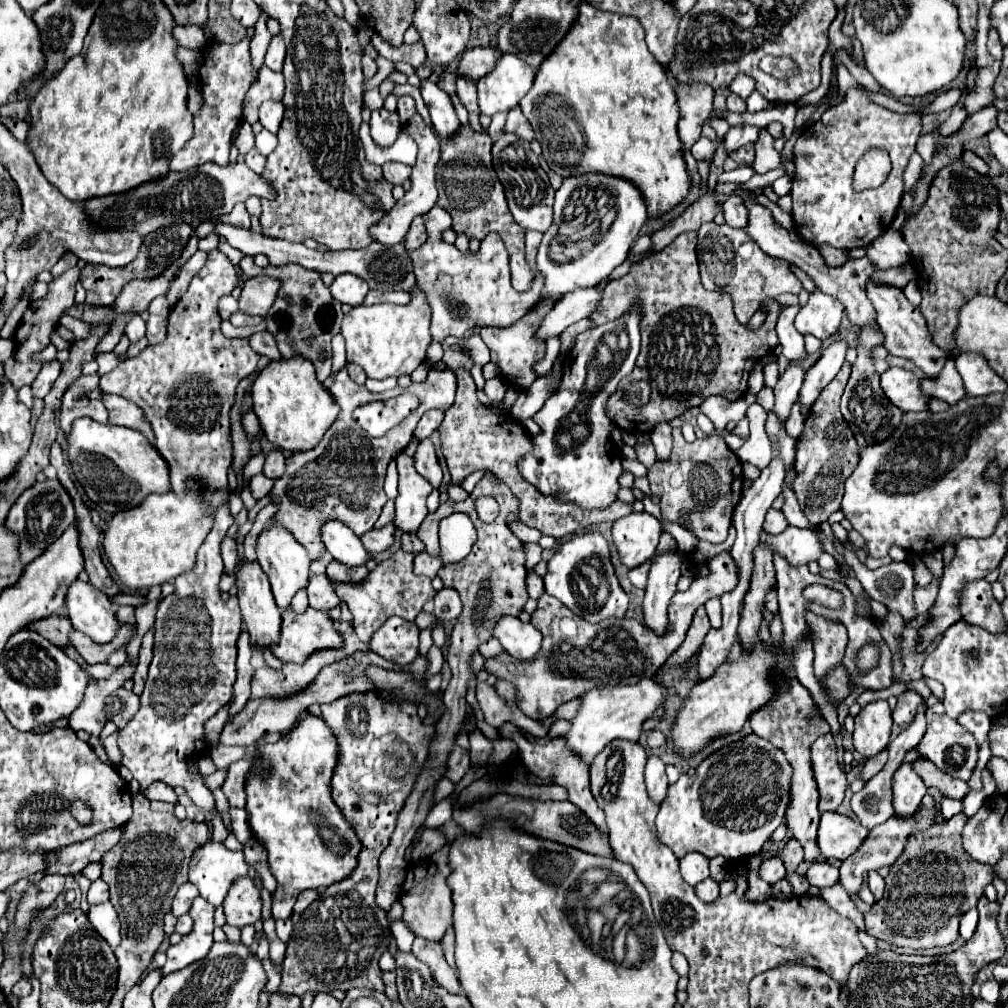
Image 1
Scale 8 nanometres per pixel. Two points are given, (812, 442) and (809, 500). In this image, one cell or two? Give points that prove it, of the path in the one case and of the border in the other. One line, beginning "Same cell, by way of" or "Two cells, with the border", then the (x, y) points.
Same cell, by way of (809, 487)

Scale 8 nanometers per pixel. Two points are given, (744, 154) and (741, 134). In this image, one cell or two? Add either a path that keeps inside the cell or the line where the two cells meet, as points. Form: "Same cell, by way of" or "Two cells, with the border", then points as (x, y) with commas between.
Two cells, with the border (729, 154), (731, 152), (737, 151), (740, 147), (749, 145), (750, 143), (754, 144)

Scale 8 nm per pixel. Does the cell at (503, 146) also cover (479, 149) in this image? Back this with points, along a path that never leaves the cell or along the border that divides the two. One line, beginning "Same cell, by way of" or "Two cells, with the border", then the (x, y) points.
Two cells, with the border (494, 139), (491, 150), (494, 171), (496, 171), (500, 183), (504, 186), (510, 213), (518, 225)

